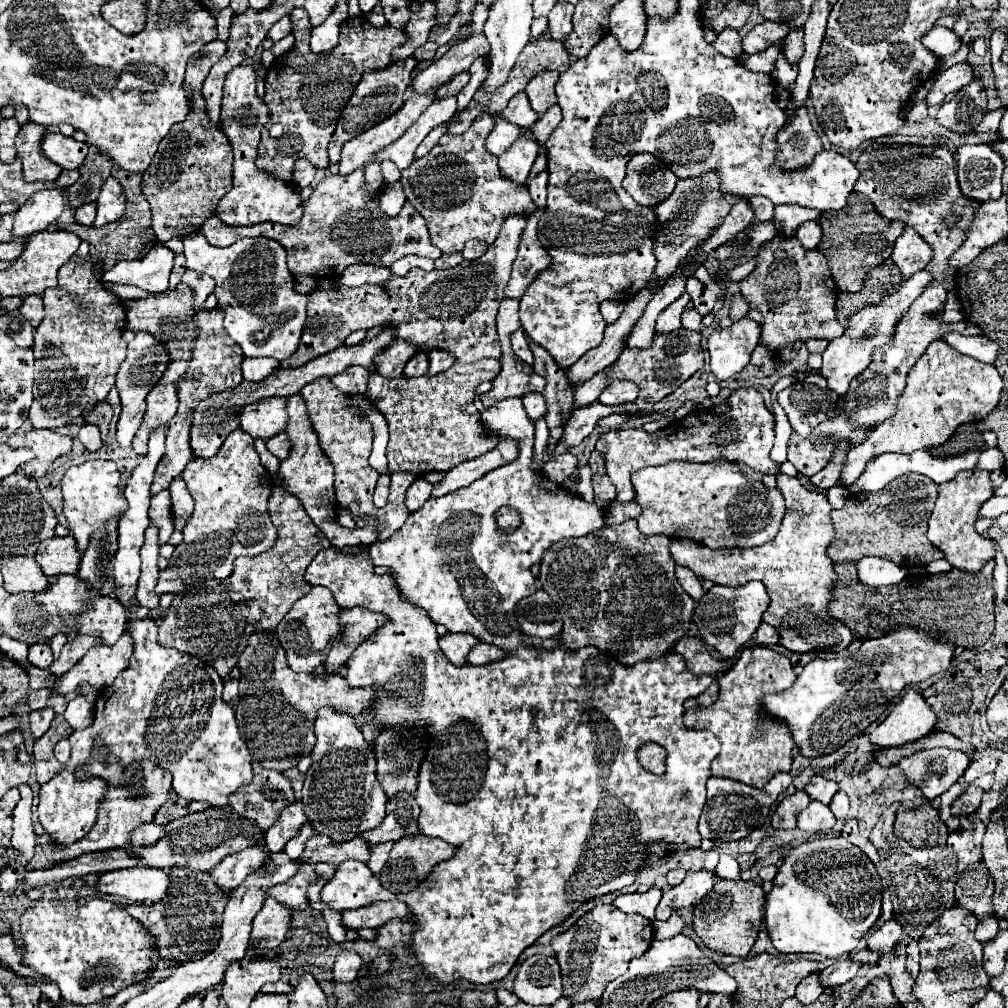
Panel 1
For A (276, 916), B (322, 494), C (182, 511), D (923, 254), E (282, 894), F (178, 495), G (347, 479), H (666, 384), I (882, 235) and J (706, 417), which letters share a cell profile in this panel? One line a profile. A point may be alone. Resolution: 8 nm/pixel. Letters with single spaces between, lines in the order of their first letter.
A
B
C F
D
E
G
H
I
J

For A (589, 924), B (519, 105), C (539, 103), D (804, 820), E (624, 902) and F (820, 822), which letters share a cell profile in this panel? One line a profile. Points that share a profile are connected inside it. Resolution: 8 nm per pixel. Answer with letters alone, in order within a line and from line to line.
A
B
C
D F
E

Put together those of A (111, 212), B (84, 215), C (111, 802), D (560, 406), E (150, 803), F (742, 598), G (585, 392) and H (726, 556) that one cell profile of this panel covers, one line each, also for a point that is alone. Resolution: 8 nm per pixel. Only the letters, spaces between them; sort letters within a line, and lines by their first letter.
A
B
C E
D
F
G
H

